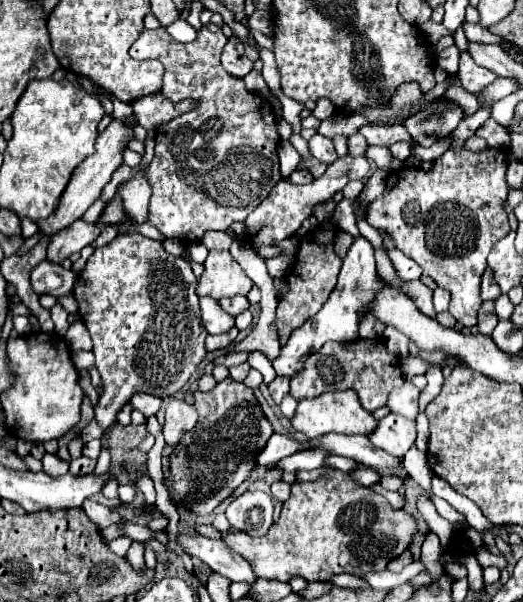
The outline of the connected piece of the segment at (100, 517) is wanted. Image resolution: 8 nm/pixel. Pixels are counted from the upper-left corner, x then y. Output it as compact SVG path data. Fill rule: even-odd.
M90 499L83 502L82 509L100 530L119 522L121 519L117 512Z

